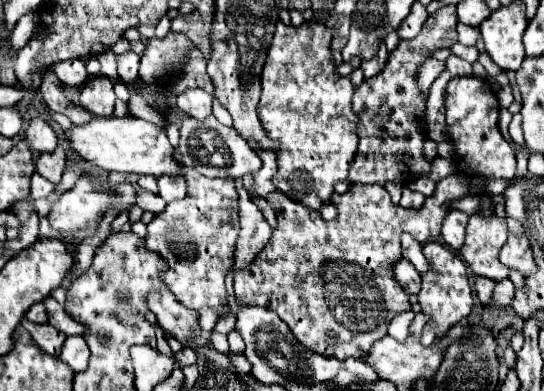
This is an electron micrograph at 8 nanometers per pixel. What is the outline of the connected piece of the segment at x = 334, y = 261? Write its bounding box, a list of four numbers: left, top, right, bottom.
[235,172,469,360]

